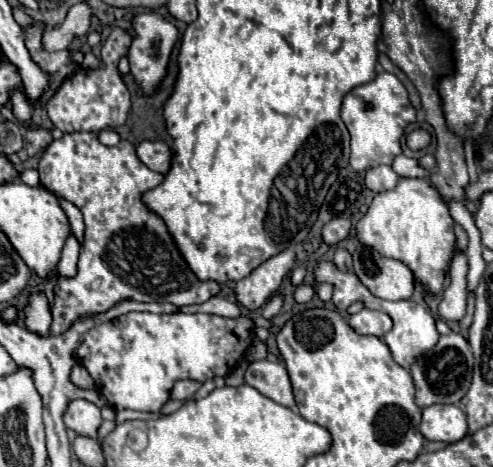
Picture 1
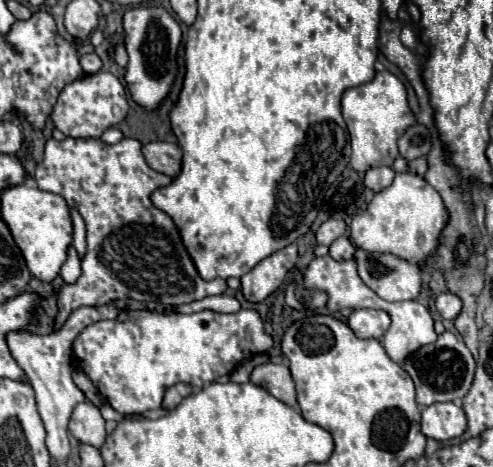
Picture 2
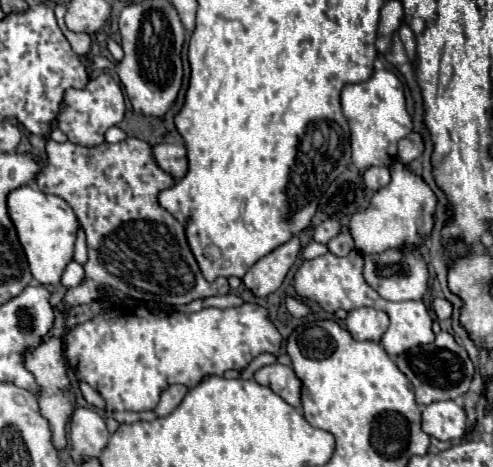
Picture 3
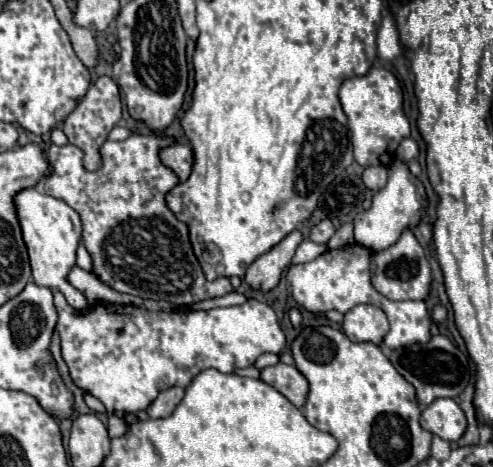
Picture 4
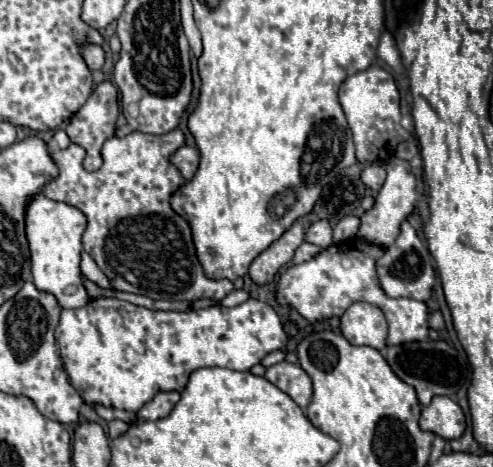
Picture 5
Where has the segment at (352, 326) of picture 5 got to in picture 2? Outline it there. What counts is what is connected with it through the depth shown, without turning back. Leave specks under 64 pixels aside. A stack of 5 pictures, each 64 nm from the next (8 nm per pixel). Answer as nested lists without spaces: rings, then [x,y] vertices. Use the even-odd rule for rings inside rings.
[[[354,310],[348,318],[348,326],[358,338],[380,340],[390,326],[390,316],[384,310]]]

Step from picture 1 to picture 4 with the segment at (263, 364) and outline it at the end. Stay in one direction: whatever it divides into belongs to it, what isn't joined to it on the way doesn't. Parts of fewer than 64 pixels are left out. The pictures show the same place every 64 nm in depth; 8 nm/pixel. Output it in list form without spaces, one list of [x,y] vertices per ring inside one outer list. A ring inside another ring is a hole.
[[[274,364],[260,372],[260,380],[274,386],[278,392],[282,392],[294,406],[302,408],[308,396],[308,380],[302,376],[302,372],[296,366],[288,364]]]

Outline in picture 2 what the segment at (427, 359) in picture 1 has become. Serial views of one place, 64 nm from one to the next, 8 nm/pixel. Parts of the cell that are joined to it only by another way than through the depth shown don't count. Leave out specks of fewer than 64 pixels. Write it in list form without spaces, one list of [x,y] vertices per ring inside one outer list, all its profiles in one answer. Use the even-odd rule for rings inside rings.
[[[442,332],[436,342],[422,346],[414,354],[410,354],[402,364],[402,368],[414,380],[416,402],[420,406],[430,406],[436,402],[452,402],[456,398],[466,396],[474,380],[476,362],[462,340],[458,340],[452,332]]]

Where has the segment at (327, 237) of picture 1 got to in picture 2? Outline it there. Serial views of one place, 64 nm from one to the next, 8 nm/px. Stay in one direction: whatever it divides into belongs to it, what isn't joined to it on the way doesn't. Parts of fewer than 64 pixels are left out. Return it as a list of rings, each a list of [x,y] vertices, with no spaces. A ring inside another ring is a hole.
[[[326,220],[316,232],[316,240],[318,240],[318,244],[330,246],[332,240],[344,236],[344,232],[346,232],[346,222],[344,220]]]

